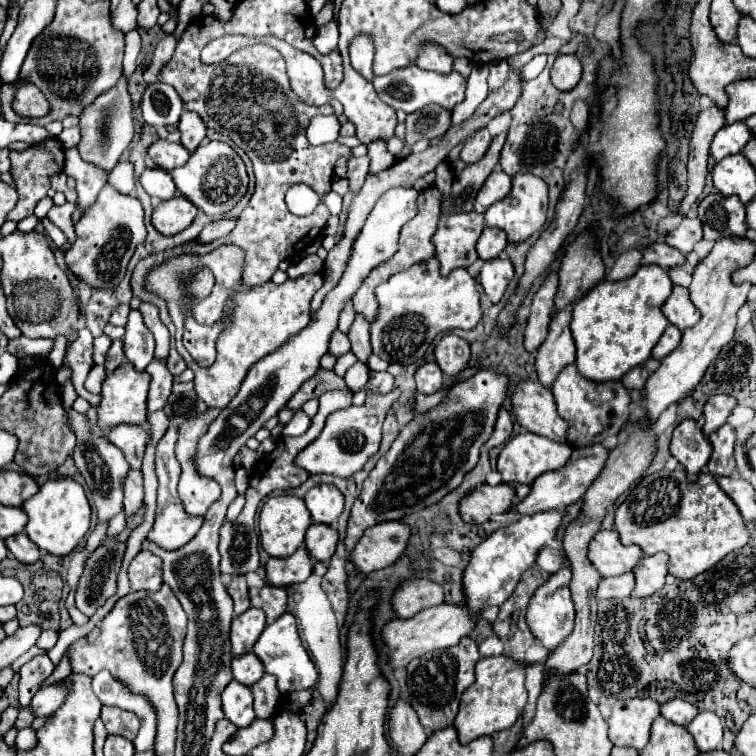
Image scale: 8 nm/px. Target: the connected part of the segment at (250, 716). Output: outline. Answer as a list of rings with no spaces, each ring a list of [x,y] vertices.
[[[231,681],[223,693],[223,713],[225,717],[237,725],[237,727],[247,727],[253,719],[255,719],[255,711],[253,711],[253,695],[251,689],[241,685],[239,681]]]

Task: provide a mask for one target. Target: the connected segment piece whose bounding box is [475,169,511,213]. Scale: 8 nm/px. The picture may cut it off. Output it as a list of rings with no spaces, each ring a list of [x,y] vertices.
[[[501,169],[493,171],[487,177],[483,189],[475,197],[475,211],[485,213],[493,203],[497,203],[503,197],[507,197],[509,191],[511,191],[511,177],[507,173],[503,173]]]

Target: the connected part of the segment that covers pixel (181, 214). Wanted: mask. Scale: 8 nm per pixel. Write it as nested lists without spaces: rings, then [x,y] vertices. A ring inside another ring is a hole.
[[[177,195],[169,201],[163,201],[153,209],[151,223],[161,235],[175,235],[191,225],[197,215],[197,207],[183,195]]]

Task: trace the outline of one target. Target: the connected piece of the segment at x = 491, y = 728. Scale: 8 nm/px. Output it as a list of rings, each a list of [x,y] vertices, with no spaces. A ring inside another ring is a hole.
[[[505,655],[485,657],[477,661],[475,677],[477,681],[461,695],[459,713],[455,717],[455,729],[459,733],[459,743],[463,745],[481,735],[493,735],[495,731],[513,727],[527,703],[525,663],[505,657]]]

